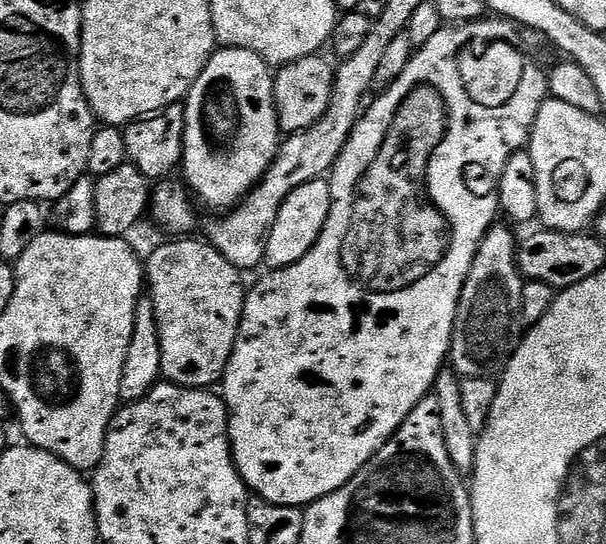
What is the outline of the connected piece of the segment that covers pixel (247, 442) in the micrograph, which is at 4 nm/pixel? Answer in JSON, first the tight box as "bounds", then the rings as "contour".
{"bounds":[220,19,548,507],"contour":[[[481,19],[441,27],[428,43],[411,56],[402,74],[391,85],[385,86],[374,102],[369,102],[329,174],[334,202],[318,242],[310,248],[308,255],[304,255],[304,259],[292,263],[288,269],[267,272],[266,285],[260,286],[258,293],[251,292],[244,303],[234,350],[220,382],[220,396],[230,415],[230,450],[234,453],[234,466],[238,469],[241,484],[251,494],[277,505],[305,507],[329,493],[335,493],[371,461],[384,443],[390,441],[404,419],[408,419],[416,403],[431,396],[434,381],[450,356],[456,311],[472,259],[478,244],[490,226],[495,224],[497,217],[494,216],[500,213],[498,184],[504,175],[504,167],[511,155],[529,142],[530,128],[542,102],[548,97],[548,77],[544,69],[542,73],[541,67],[528,54],[521,53],[510,42],[516,32],[515,26],[502,19],[490,20],[494,21]]]}

